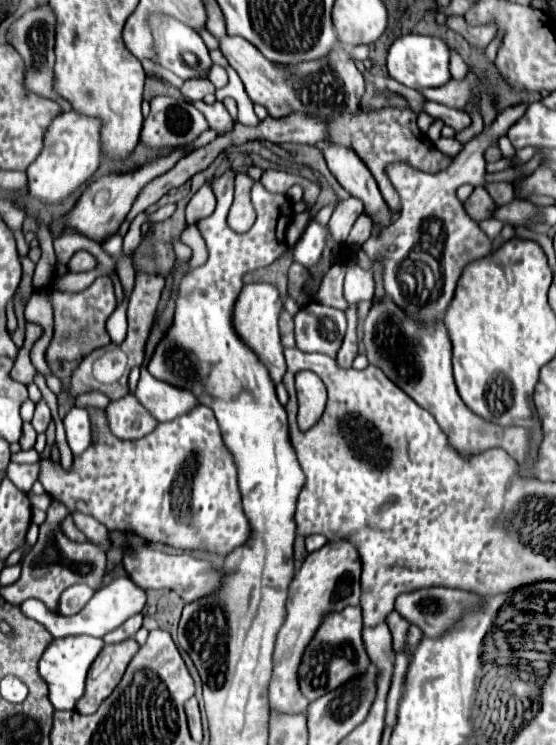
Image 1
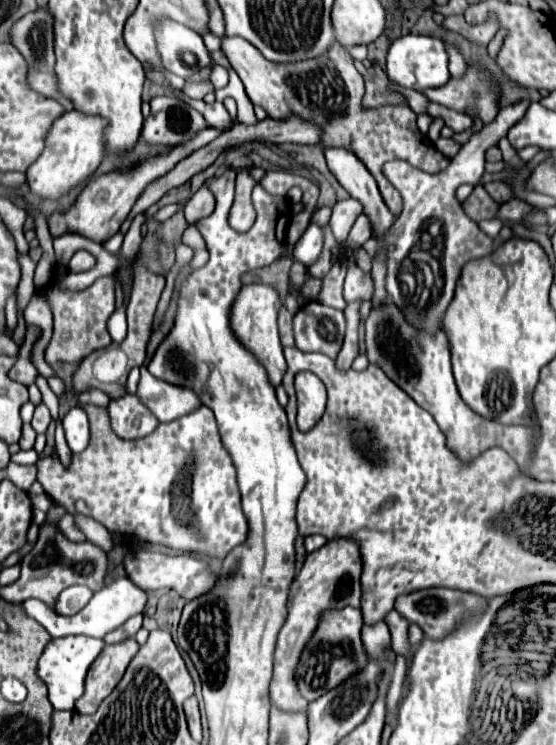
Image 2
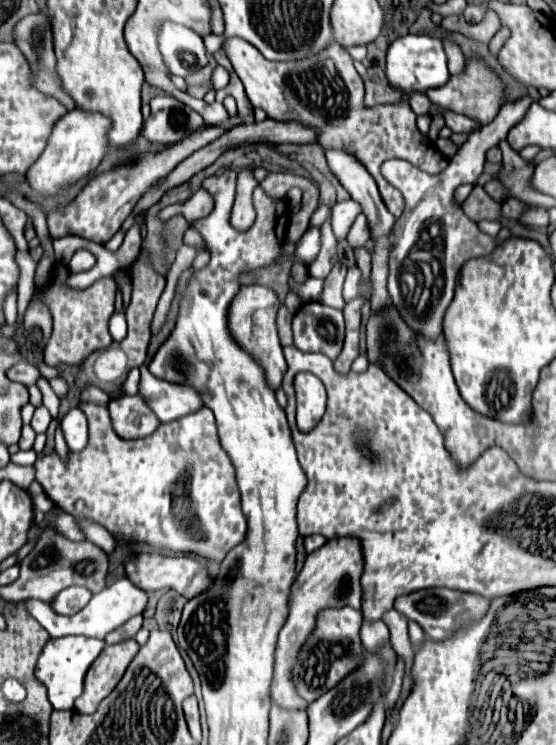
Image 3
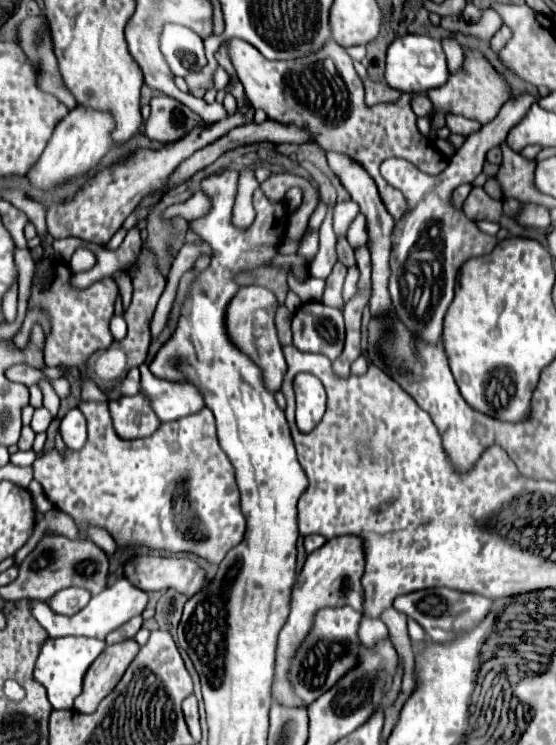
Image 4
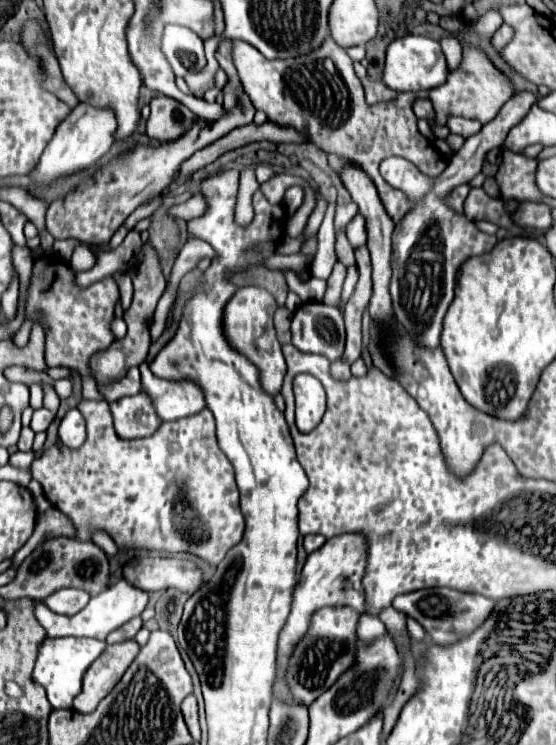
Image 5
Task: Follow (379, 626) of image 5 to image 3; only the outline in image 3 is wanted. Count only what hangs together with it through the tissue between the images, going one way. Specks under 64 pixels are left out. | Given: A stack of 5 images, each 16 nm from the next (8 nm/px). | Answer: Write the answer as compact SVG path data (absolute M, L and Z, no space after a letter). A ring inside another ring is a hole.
M362 620L360 640L362 640L364 648L374 650L378 644L386 642L388 638L390 638L390 632L382 620L376 620L376 624L368 624L368 620Z

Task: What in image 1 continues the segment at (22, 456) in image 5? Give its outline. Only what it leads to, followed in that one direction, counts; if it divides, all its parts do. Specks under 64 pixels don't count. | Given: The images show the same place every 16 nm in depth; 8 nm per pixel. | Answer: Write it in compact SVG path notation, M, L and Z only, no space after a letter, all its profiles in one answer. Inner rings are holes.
M20 450L18 454L12 454L12 462L16 464L32 464L40 460L40 454L36 450Z

